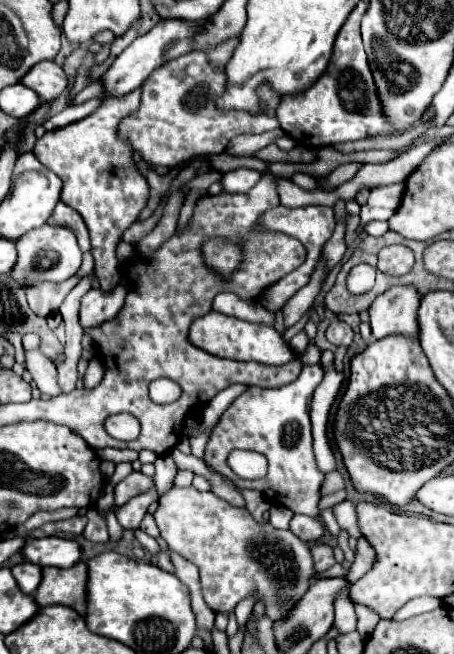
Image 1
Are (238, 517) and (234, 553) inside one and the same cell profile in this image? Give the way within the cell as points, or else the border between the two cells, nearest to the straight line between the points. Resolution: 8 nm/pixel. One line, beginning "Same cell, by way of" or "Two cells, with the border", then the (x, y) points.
Same cell, by way of (240, 535)

